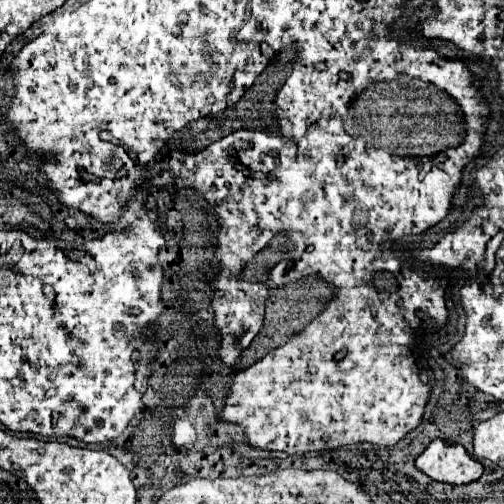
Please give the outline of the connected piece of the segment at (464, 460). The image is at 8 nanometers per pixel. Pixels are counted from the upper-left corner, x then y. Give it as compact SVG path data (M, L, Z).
M439 438L417 456L415 466L429 478L449 484L469 484L483 474L483 464L467 456L463 446Z

